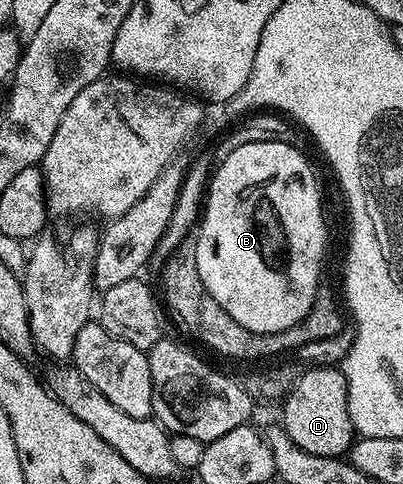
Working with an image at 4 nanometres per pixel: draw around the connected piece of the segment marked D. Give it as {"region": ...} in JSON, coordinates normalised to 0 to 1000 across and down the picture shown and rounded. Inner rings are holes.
{"region":[[[772,760],[744,775],[712,824],[700,829],[702,868],[697,882],[767,938],[849,944],[868,928],[886,895],[871,880],[861,837],[861,783],[831,760]]]}

